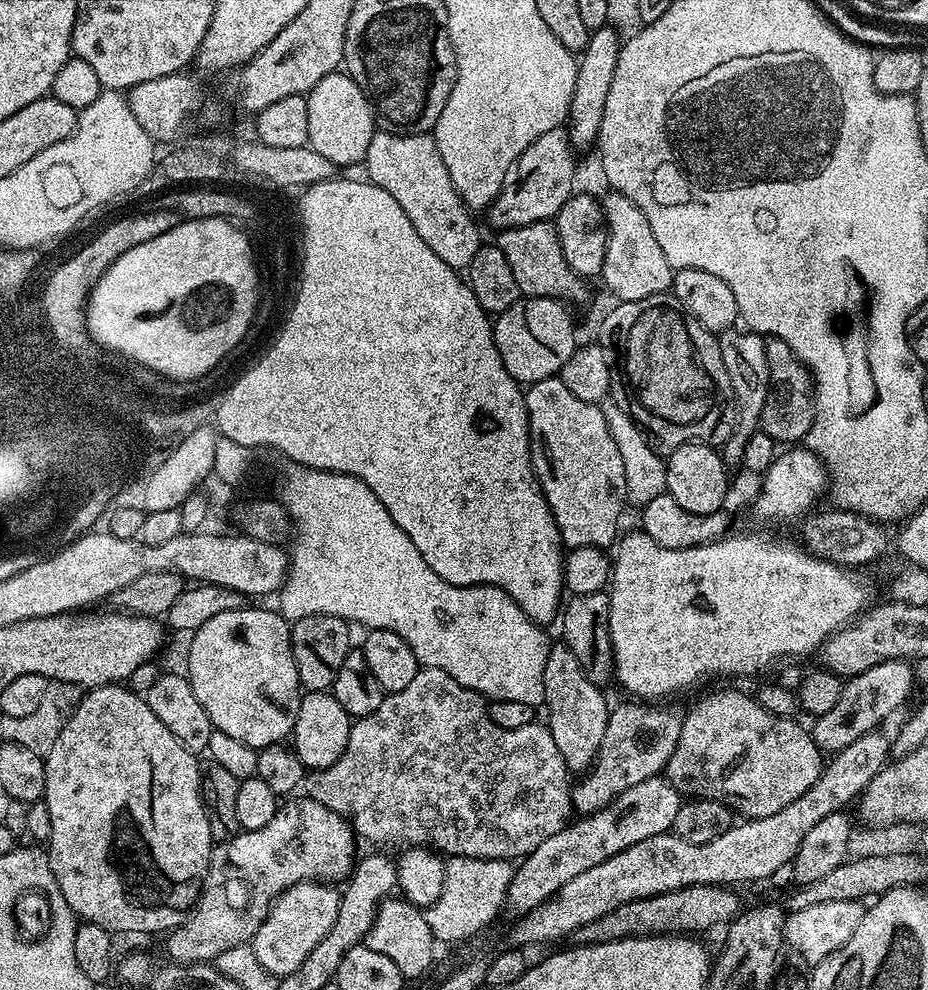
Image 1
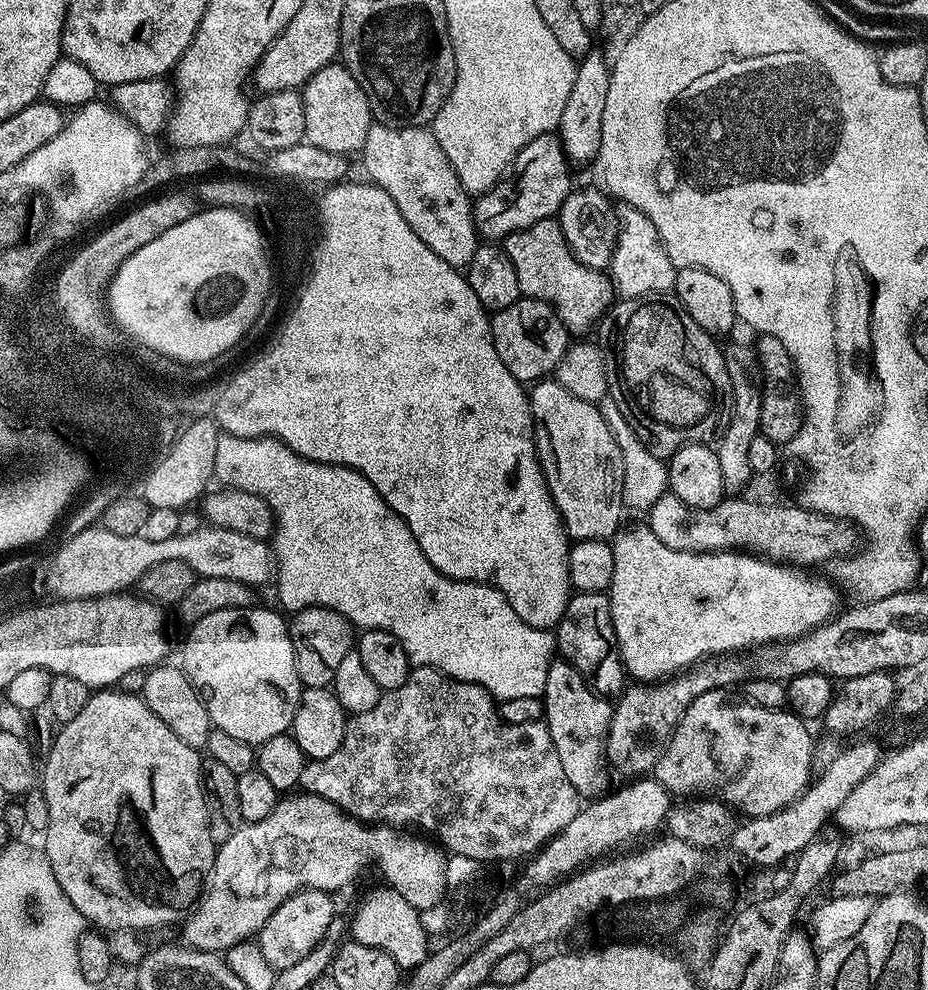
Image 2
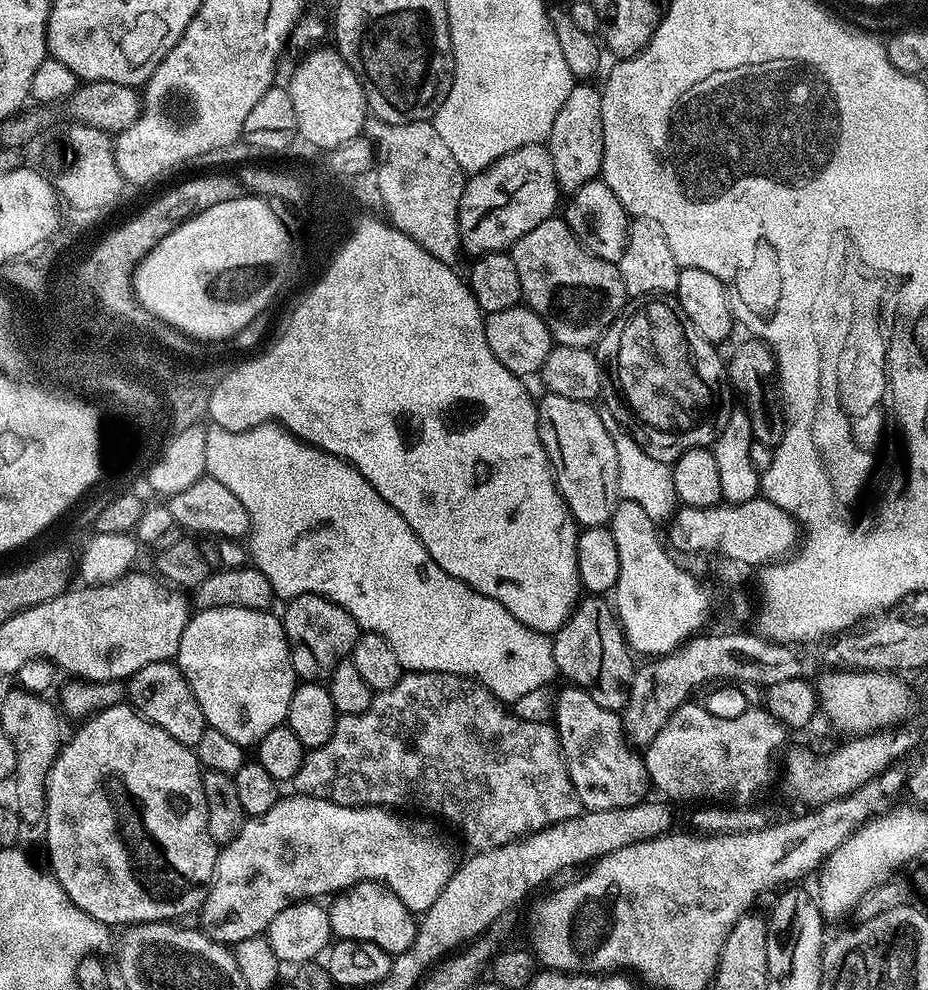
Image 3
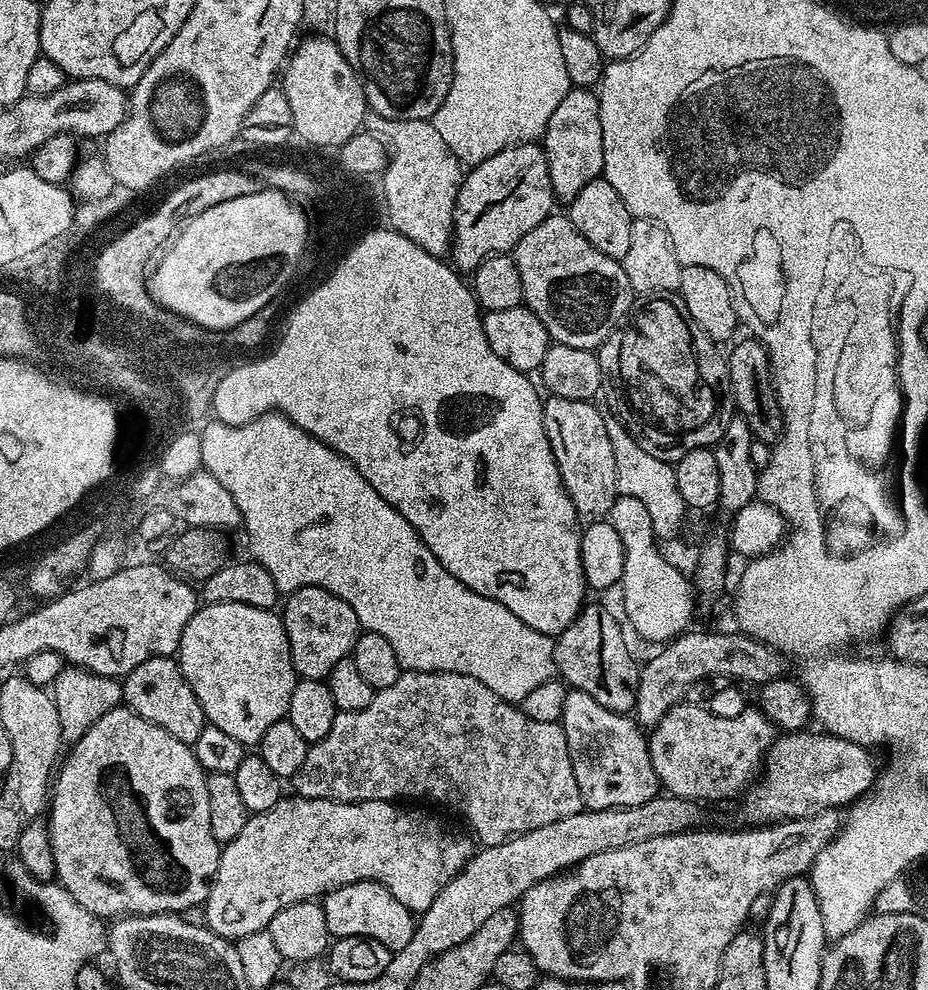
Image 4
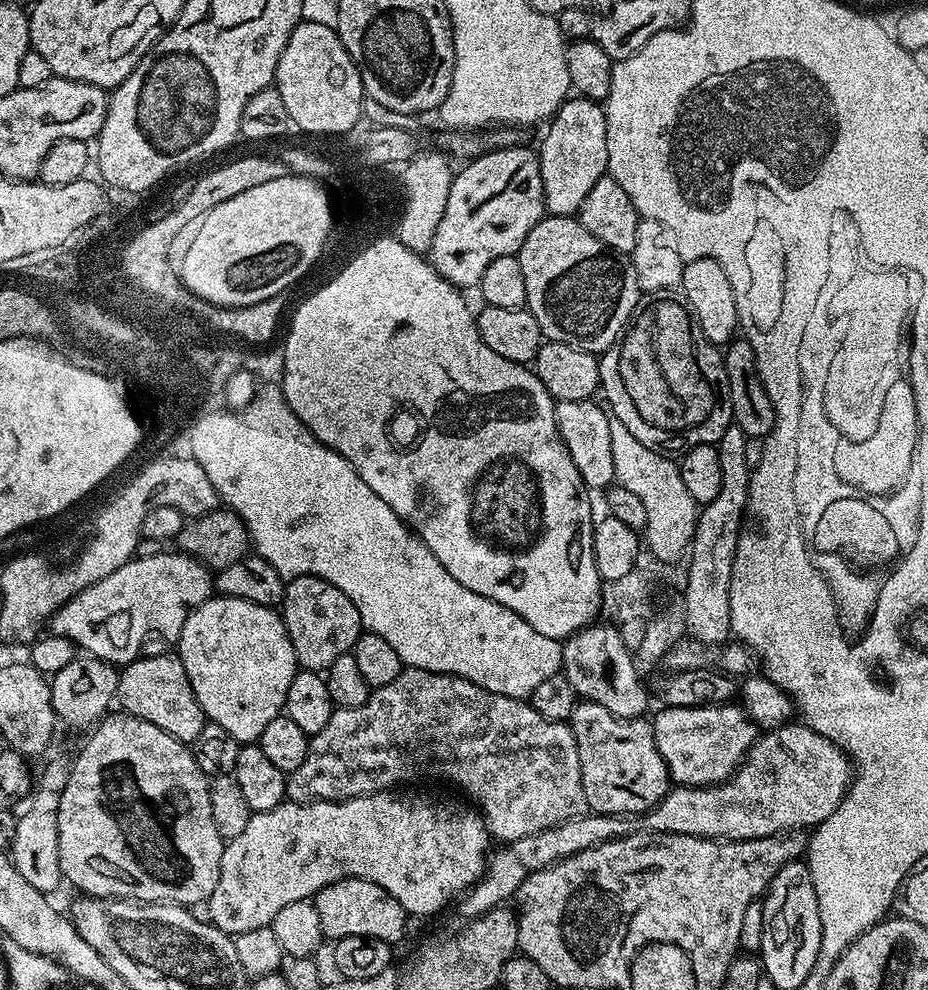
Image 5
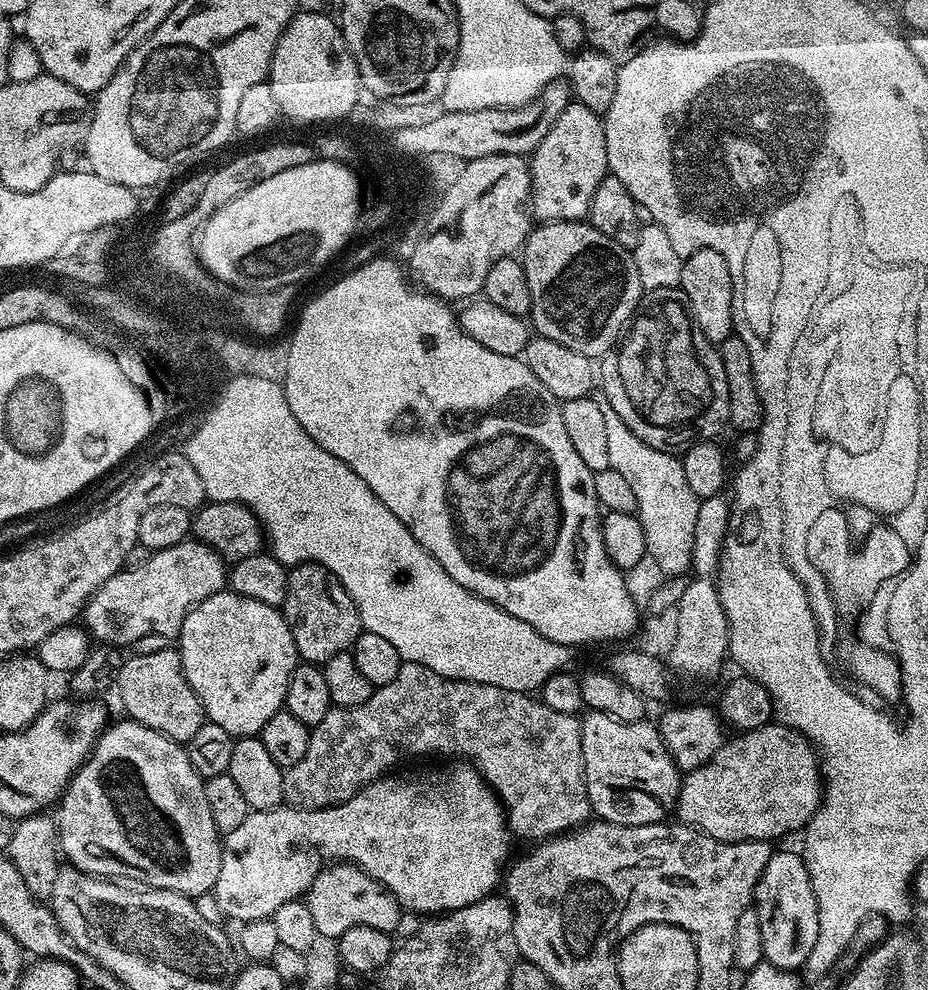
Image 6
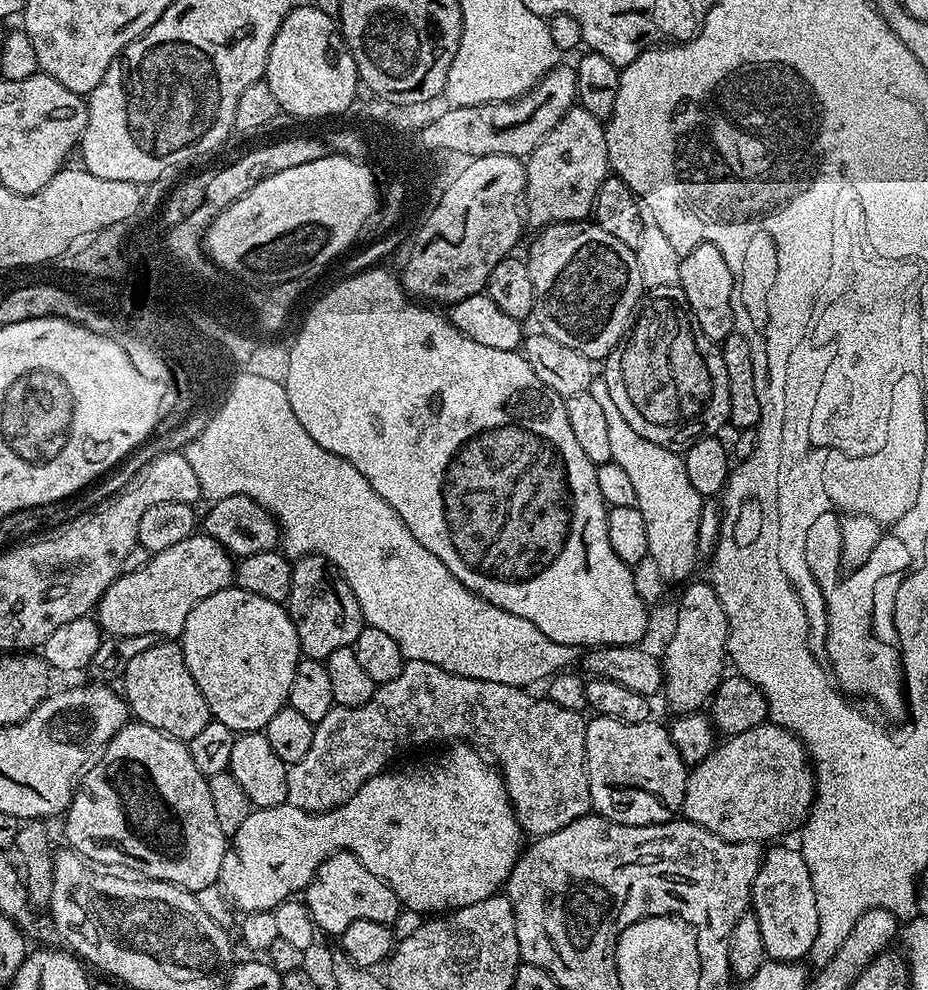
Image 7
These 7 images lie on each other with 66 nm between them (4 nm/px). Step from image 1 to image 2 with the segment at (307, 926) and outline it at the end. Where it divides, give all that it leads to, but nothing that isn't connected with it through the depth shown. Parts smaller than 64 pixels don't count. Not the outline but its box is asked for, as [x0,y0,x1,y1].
[258,888,336,970]

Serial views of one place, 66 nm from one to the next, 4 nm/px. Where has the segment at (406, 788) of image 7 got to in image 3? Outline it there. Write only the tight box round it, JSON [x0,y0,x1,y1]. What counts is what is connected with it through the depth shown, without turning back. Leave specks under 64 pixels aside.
[198,794,454,946]

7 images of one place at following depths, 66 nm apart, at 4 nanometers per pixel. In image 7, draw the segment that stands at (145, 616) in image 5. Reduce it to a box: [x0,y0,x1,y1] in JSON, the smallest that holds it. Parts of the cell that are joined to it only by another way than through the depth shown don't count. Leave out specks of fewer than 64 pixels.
[95,534,234,638]

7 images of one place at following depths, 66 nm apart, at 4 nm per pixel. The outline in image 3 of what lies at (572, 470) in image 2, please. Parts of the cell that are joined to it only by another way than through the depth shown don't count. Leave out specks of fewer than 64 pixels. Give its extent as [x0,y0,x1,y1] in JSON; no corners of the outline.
[536,392,620,529]

